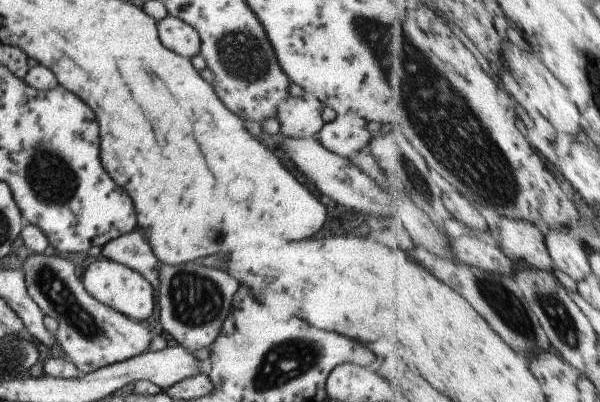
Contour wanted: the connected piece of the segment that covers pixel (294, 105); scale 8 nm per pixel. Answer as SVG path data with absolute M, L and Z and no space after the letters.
M312 97L286 98L282 108L278 110L279 124L282 134L290 138L317 138L319 130L324 126L322 112Z

